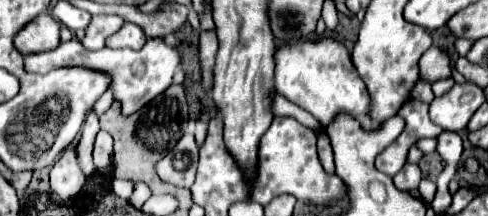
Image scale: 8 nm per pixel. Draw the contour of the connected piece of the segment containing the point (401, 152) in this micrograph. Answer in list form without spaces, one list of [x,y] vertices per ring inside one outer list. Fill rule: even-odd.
[[[405,136],[405,142],[393,142],[389,144],[379,156],[375,159],[375,166],[379,168],[383,174],[395,176],[403,164],[407,162],[407,152],[411,148],[413,142],[417,142],[417,136]]]

